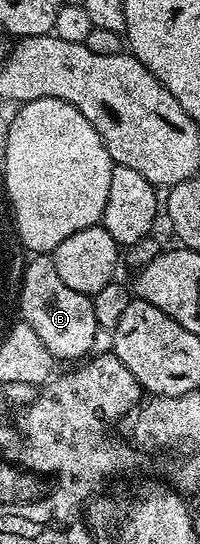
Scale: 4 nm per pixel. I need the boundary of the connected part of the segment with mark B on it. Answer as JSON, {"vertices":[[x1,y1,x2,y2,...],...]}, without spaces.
{"vertices":[[36,253,31,258,32,260,24,267,24,284,20,287,19,318,28,323,30,329,34,329,34,333,38,333,42,345,46,345,53,360,83,360,93,350,91,347,95,345,98,334,91,298,70,289,70,285,66,285,66,281,58,277,58,269,51,254]]}

